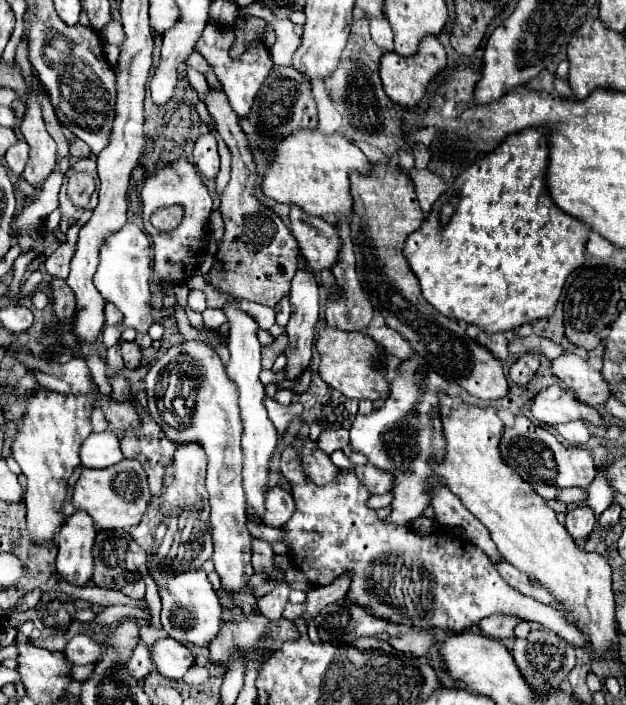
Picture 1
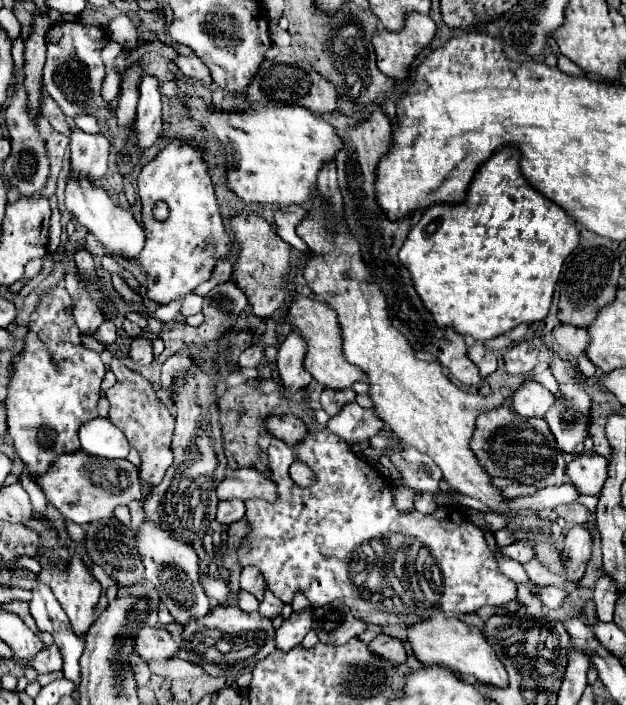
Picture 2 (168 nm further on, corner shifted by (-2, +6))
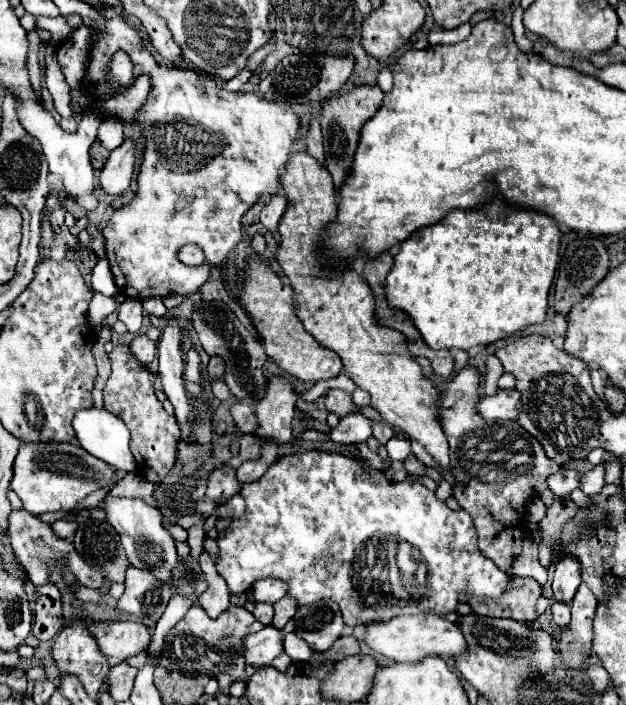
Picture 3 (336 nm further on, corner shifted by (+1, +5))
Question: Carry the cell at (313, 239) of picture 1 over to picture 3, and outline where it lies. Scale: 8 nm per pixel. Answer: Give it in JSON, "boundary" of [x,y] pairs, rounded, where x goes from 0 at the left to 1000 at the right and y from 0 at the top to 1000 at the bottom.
{"boundary":[[[436,277],[433,285],[420,294],[417,299],[417,319],[423,325],[430,325],[436,333],[442,330],[442,322],[446,322],[446,313],[452,311],[455,299],[458,299],[458,279],[455,277]]]}

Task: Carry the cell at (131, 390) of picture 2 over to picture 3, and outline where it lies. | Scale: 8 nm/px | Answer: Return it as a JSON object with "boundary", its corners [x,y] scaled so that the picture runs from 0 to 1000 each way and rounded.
{"boundary":[[[187,489],[174,501],[174,509],[177,509],[181,529],[171,538],[171,546],[165,552],[168,580],[174,586],[187,589],[209,611],[209,643],[219,654],[219,668],[228,671],[228,677],[238,685],[254,688],[280,657],[286,606],[280,600],[280,591],[267,589],[260,574],[254,572],[254,566],[248,563],[241,529],[232,523],[232,518],[216,512],[216,506],[206,501],[203,489]]]}

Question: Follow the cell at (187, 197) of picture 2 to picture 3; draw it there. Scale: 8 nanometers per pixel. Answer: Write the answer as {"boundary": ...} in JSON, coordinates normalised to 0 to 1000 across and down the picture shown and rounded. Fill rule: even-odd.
{"boundary":[[[181,10],[161,13],[161,21],[171,30],[171,44],[152,44],[152,64],[145,70],[149,95],[139,98],[136,126],[152,143],[184,135],[184,118],[171,109],[174,81],[196,70],[212,92],[216,106],[241,106],[241,132],[232,149],[219,157],[216,169],[228,174],[235,209],[222,243],[222,268],[216,282],[187,296],[181,308],[165,322],[168,356],[177,373],[177,384],[190,413],[209,424],[238,424],[238,421],[270,421],[270,418],[305,418],[334,393],[337,376],[356,376],[363,365],[379,353],[385,342],[385,308],[398,294],[417,285],[427,277],[452,274],[449,243],[455,240],[462,223],[471,214],[474,191],[481,186],[481,172],[468,157],[458,157],[449,146],[433,146],[414,140],[404,132],[366,132],[337,109],[324,109],[302,98],[267,98],[251,92],[241,75],[232,70],[222,47],[203,35],[203,30]],[[296,348],[318,348],[327,356],[331,373],[318,379],[302,379],[286,370],[286,356]]]}

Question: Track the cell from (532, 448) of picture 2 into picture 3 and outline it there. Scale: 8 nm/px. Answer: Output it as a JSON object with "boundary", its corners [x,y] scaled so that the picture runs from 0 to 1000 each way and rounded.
{"boundary":[[[746,518],[717,552],[708,557],[708,609],[720,634],[720,671],[730,682],[724,699],[733,716],[756,733],[768,782],[813,816],[851,818],[874,827],[874,807],[861,799],[858,776],[839,765],[842,733],[839,716],[874,694],[874,677],[890,671],[893,660],[871,645],[867,631],[826,603],[826,597],[778,597],[765,589],[765,549],[772,529]]]}

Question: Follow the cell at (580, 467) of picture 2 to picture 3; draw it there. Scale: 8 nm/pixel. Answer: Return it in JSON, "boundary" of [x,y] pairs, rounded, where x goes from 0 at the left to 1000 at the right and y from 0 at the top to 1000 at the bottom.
{"boundary":[[[899,662],[899,665],[893,665],[883,677],[877,677],[877,694],[880,694],[890,705],[909,702],[915,694],[925,694],[928,677],[931,677],[928,668]]]}

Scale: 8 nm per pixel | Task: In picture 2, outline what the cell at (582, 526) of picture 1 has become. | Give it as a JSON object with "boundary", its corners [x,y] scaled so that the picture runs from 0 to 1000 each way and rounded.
{"boundary":[[[917,746],[901,763],[901,811],[907,826],[927,826],[942,794],[946,783],[946,760],[936,746]]]}

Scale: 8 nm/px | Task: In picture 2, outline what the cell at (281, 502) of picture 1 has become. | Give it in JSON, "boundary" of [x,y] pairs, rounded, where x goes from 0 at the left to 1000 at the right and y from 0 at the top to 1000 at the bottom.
{"boundary":[[[383,664],[374,667],[371,675],[361,675],[348,687],[348,706],[364,709],[364,706],[422,706],[422,709],[441,709],[441,689],[428,675],[422,675],[409,664]]]}

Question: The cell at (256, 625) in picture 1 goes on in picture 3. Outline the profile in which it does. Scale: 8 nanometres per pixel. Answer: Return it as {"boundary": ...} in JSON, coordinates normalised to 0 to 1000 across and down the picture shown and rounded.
{"boundary":[[[308,858],[299,867],[299,872],[264,904],[264,918],[254,943],[296,960],[315,960],[315,957],[343,960],[350,966],[350,977],[363,977],[372,966],[385,963],[391,952],[398,955],[398,943],[388,932],[388,923],[391,923],[391,904],[398,901],[398,889],[404,887],[404,881],[407,881],[404,870],[398,870],[388,861],[369,858],[347,878],[337,878],[324,861]]]}

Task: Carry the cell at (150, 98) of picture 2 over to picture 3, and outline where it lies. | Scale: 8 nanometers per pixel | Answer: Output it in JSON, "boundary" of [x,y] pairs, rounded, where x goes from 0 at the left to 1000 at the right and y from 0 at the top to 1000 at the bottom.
{"boundary":[[[203,197],[187,211],[177,214],[158,248],[158,262],[171,274],[184,274],[184,277],[203,271],[212,248],[212,234],[216,234],[216,200]]]}

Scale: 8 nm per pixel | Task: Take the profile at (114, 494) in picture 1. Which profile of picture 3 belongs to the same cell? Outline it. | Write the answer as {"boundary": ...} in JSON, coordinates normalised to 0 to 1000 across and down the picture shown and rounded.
{"boundary":[[[34,628],[27,654],[21,660],[18,694],[37,711],[37,719],[65,730],[75,725],[120,725],[126,713],[161,694],[187,688],[187,665],[168,654],[145,648],[133,634],[117,628],[78,628],[78,631],[40,631]]]}

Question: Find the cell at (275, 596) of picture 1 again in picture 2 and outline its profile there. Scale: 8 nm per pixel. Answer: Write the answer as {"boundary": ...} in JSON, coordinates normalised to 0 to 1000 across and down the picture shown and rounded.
{"boundary":[[[428,837],[428,843],[422,845],[422,851],[415,854],[415,862],[412,862],[412,868],[419,871],[419,874],[425,874],[425,877],[441,877],[444,871],[447,871],[447,865],[450,865],[450,851],[447,848],[441,848],[431,837]]]}

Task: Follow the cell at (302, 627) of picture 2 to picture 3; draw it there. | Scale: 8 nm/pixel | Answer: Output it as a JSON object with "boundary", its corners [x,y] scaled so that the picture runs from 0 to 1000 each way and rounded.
{"boundary":[[[430,887],[420,895],[395,901],[388,929],[398,943],[433,943],[436,935],[446,932],[452,923],[452,895]]]}

